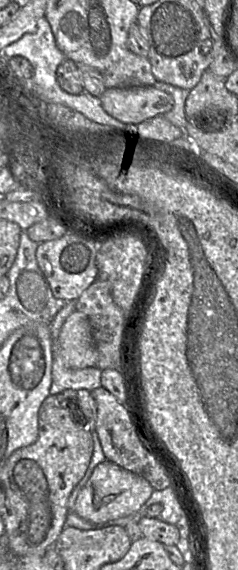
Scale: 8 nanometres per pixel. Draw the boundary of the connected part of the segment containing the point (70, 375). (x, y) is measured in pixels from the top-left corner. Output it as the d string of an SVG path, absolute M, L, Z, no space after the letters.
M59 343L53 346L52 383L49 389L50 395L63 392L66 389L93 391L102 387L101 373L98 367L84 369L70 369L63 365L60 359Z

